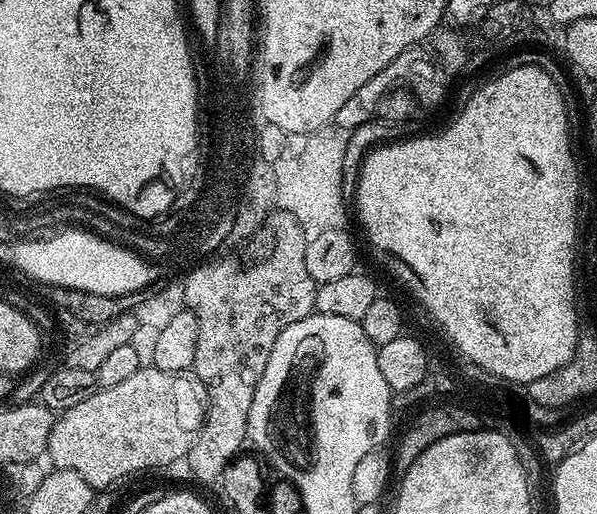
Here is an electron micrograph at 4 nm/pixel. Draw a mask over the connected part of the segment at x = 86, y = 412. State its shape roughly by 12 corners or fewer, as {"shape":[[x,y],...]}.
{"shape":[[141,367],[62,410],[56,469],[99,491],[182,462],[207,420],[194,372]]}

